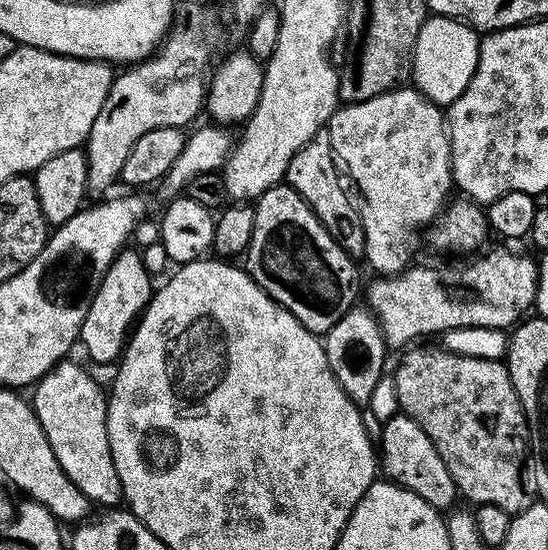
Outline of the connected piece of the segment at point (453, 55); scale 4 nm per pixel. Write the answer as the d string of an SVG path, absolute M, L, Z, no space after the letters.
M441 16L427 17L420 28L412 59L413 85L430 102L448 108L468 88L478 63L479 31L465 21Z

